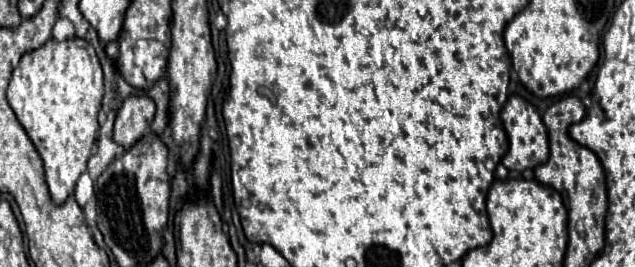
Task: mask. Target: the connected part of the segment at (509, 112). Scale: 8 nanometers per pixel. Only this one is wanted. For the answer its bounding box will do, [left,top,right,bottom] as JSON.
[501,95,549,171]

